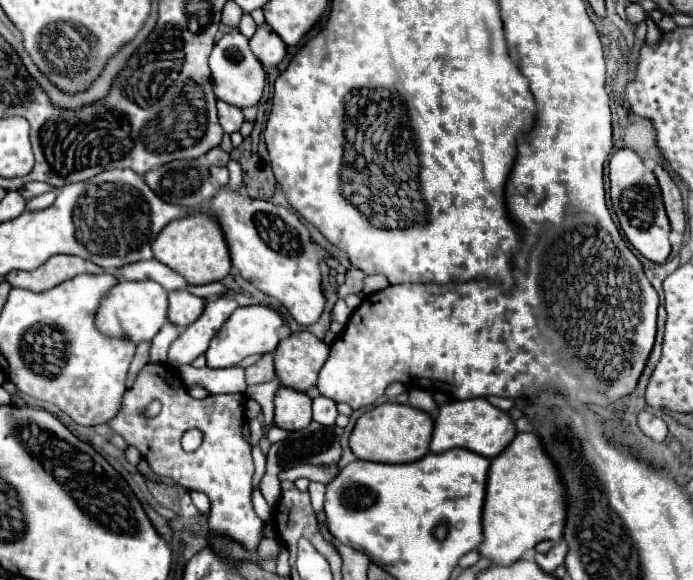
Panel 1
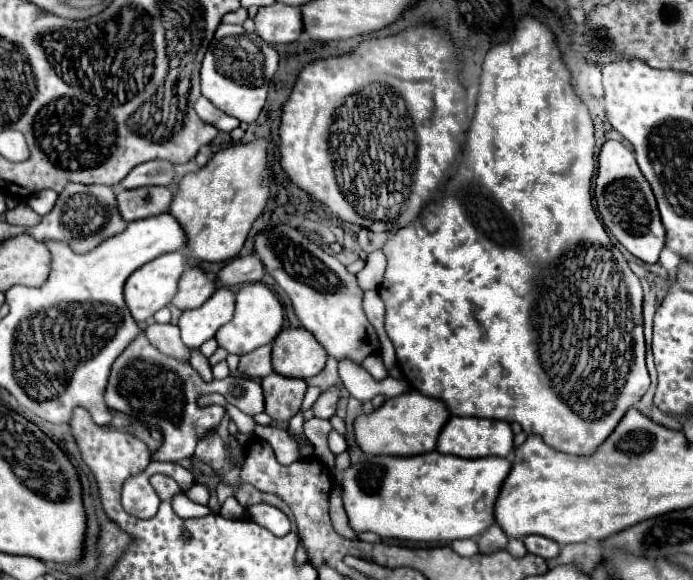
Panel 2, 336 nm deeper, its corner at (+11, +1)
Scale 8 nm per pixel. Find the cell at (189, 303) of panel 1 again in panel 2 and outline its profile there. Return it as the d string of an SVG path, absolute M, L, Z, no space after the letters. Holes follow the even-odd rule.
M188 269L182 273L178 281L178 293L172 299L172 305L178 309L196 309L200 307L212 293L216 291L216 283L212 283L212 277L204 273L202 269Z

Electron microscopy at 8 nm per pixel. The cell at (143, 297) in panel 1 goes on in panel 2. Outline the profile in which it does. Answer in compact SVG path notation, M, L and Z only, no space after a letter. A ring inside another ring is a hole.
M180 251L160 255L160 259L154 259L152 263L146 263L140 269L136 269L124 285L124 299L126 299L126 305L132 313L132 317L140 323L140 321L146 321L148 317L152 317L158 309L166 307L172 301L172 297L176 295L176 285L178 285L178 279L182 273L184 273L184 255Z

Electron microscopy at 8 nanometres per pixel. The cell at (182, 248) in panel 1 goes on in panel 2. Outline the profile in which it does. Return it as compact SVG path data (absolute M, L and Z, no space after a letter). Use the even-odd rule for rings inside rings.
M266 139L252 141L248 145L232 145L228 149L218 151L202 169L188 173L182 177L178 185L178 193L172 199L170 215L180 223L186 233L186 247L184 253L190 259L204 261L204 263L222 263L230 261L242 249L248 231L254 219L262 213L266 199L268 199L268 171L266 171Z

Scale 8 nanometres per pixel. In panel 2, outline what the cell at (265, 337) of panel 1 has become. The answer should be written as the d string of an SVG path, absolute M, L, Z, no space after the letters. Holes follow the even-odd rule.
M262 283L242 285L242 289L236 293L234 317L232 317L230 323L226 323L218 329L216 341L218 341L218 347L226 349L228 353L246 355L246 353L254 351L256 347L272 343L274 337L280 333L282 323L284 323L284 309L282 309L282 303L278 301L276 293L272 293Z

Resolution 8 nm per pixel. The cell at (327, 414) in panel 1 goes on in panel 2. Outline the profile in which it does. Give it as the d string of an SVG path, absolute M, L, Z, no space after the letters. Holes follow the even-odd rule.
M330 389L330 391L322 393L322 395L316 399L316 403L312 405L314 417L330 419L330 417L336 413L336 403L338 403L338 391L336 391L336 389Z

